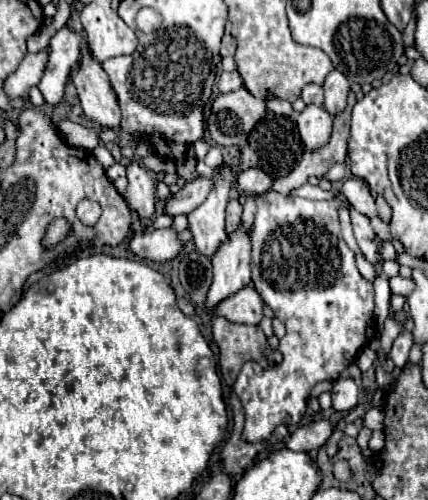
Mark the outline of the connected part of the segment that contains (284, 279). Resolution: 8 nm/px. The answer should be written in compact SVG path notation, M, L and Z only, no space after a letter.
M275 191L257 195L255 229L251 237L251 281L255 291L273 309L287 329L287 335L279 343L283 363L273 369L261 369L249 361L243 365L233 391L239 395L245 409L243 439L249 443L267 441L279 425L295 429L305 415L307 397L317 381L335 381L351 363L355 363L359 349L365 347L377 333L373 317L373 285L365 281L355 265L355 253L347 247L341 225L339 209L343 207L339 197L329 201L311 201L303 197L285 197Z

